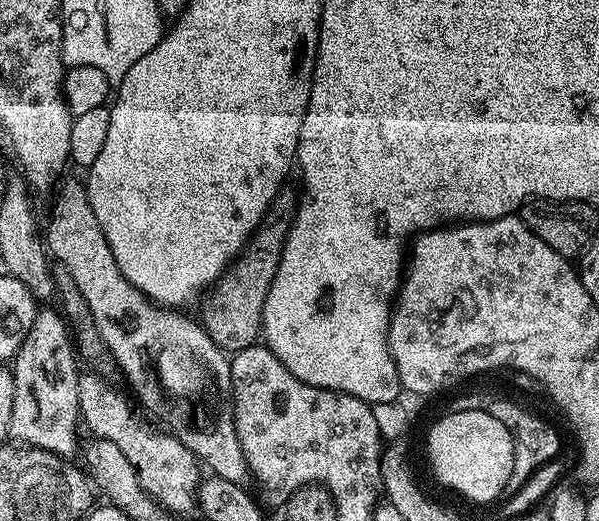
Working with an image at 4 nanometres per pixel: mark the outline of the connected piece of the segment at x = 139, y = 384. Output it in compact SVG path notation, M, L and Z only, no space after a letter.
M67 180L54 192L56 197L52 200L52 213L48 216L46 248L55 263L70 270L70 278L74 278L74 286L78 286L78 294L86 298L101 345L124 371L129 386L136 391L135 399L138 404L140 399L139 407L145 413L153 412L161 420L159 423L181 440L211 475L226 478L226 482L244 484L250 473L232 421L232 361L229 353L208 337L203 324L190 320L181 311L153 304L128 281L126 274L118 270L118 262L114 262L114 250L110 250L108 236L102 234L102 226L94 215L94 206L90 206L87 187L81 181L79 184L76 180Z

